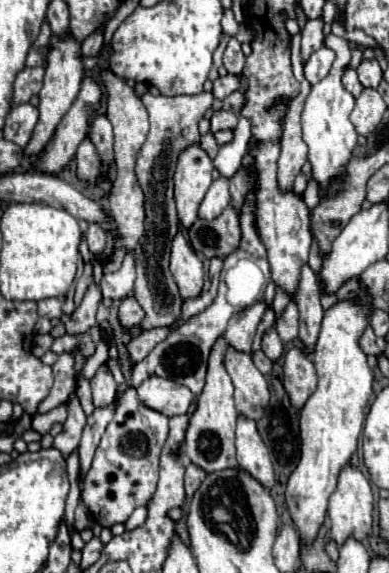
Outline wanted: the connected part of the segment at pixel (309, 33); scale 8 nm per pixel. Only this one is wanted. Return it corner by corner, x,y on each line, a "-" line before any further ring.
315,18
315,20
307,20
303,32
301,32
301,54
303,60
309,58
309,54
313,54
317,48
323,46
325,34
323,34
323,18

